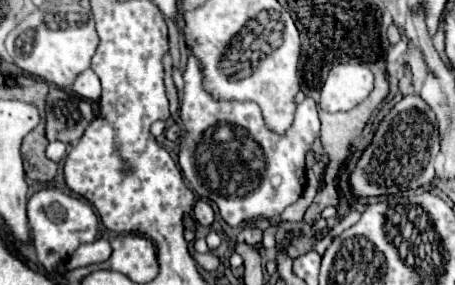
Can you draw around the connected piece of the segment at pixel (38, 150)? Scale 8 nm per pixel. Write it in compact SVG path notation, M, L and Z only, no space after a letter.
M44 122L40 128L32 130L24 140L22 140L22 158L24 158L24 172L28 178L38 180L38 182L48 182L56 176L58 172L58 162L52 162L44 156L44 150L48 146L46 134L44 134Z

